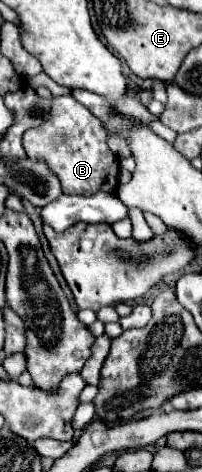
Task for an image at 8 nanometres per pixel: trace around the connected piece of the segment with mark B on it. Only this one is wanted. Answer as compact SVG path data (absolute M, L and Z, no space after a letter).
M71 95L53 97L49 117L39 127L25 131L25 135L23 135L23 147L25 147L27 155L33 161L47 163L47 167L61 181L61 191L67 193L67 195L85 195L85 197L89 197L89 195L95 195L99 191L103 191L103 193L115 193L117 187L119 187L119 181L117 181L117 177L119 177L117 155L107 145L107 133L103 131L101 121L85 105L77 103Z

